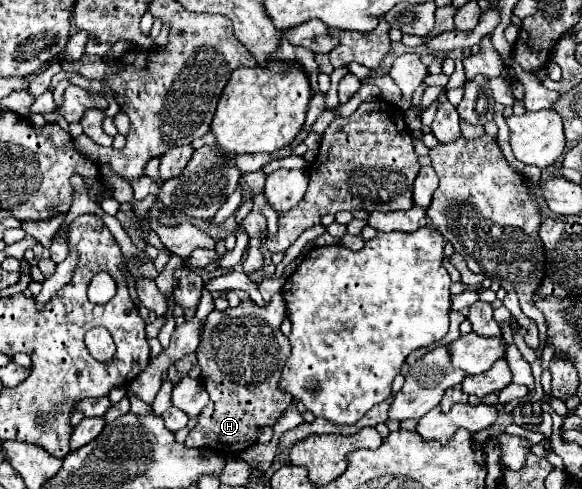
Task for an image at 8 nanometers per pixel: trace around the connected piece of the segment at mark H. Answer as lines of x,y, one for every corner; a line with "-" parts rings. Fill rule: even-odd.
244,299
238,307
228,307
226,311
214,309
208,315
196,357
210,401
202,409
196,427
188,433
188,447
238,455
256,443
256,431
260,427
272,427
292,403
292,397
278,387
280,371
290,353
290,343
280,331
284,317
284,303
258,307
250,299

